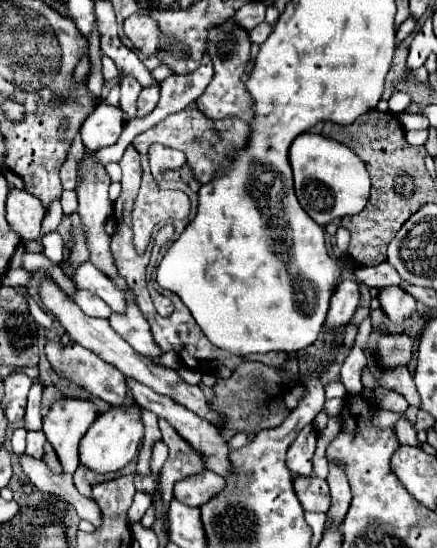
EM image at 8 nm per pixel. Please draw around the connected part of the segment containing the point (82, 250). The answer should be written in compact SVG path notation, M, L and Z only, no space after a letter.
M78 215L72 217L72 227L76 229L74 231L74 253L72 253L72 267L80 267L80 263L86 263L90 261L90 251L88 251L88 245L86 245L86 233L84 233L84 225L80 221Z

